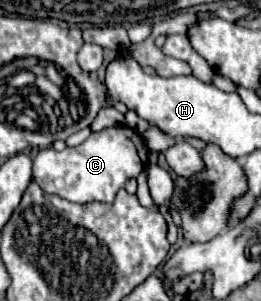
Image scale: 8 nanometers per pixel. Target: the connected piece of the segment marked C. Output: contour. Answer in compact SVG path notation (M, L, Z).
M118 126L92 132L84 144L66 148L62 152L56 152L54 148L40 150L34 158L32 180L44 192L62 196L70 202L112 202L118 188L122 188L128 178L136 178L146 164L148 148L140 134L128 126Z

